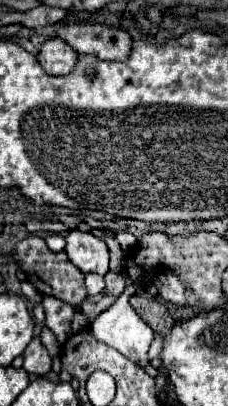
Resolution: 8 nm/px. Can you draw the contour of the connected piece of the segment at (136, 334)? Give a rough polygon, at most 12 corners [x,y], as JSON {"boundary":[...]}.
{"boundary":[[124,252],[125,292],[89,322],[99,342],[145,368],[153,330],[131,308],[141,270]]}

